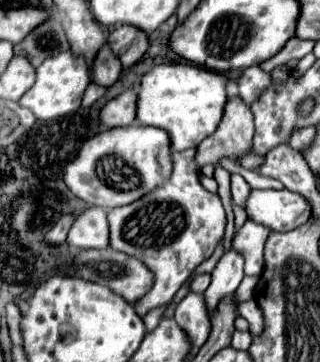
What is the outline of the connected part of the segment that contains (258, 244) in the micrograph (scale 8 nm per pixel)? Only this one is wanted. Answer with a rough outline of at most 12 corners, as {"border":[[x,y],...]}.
{"border":[[252,221],[236,231],[232,249],[244,257],[244,275],[264,271],[270,229]]}

